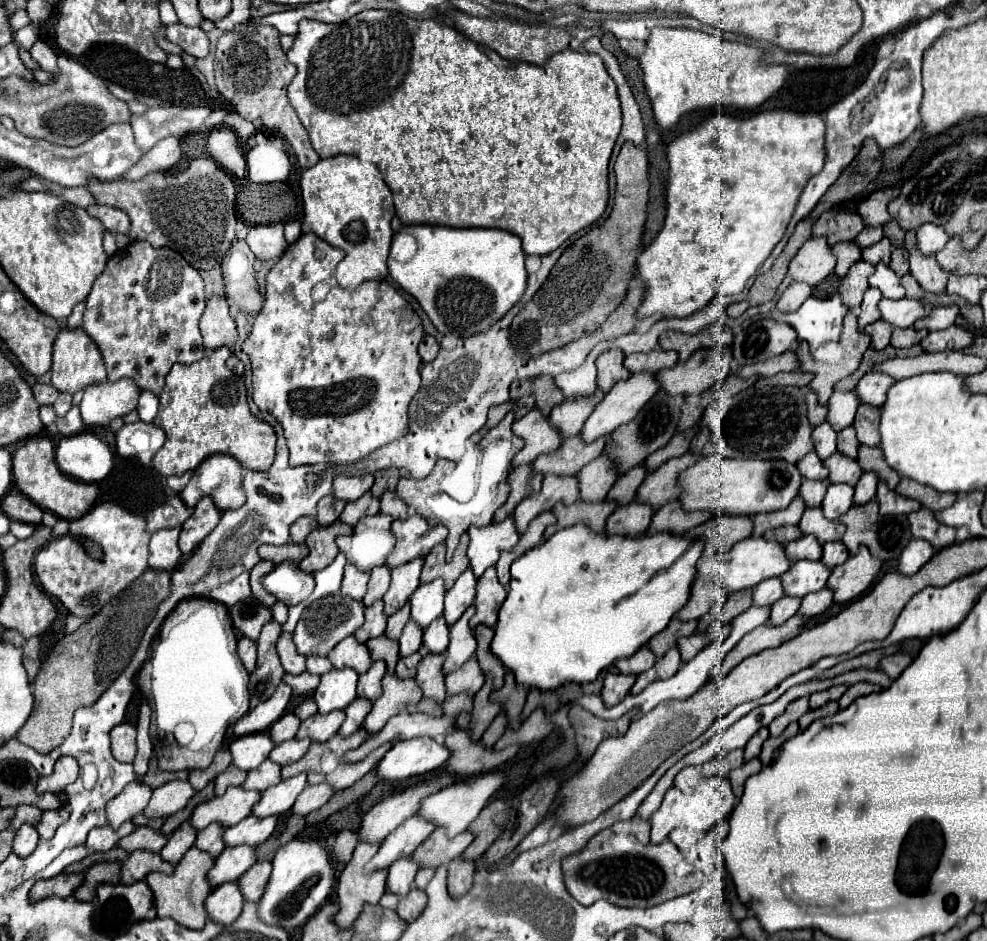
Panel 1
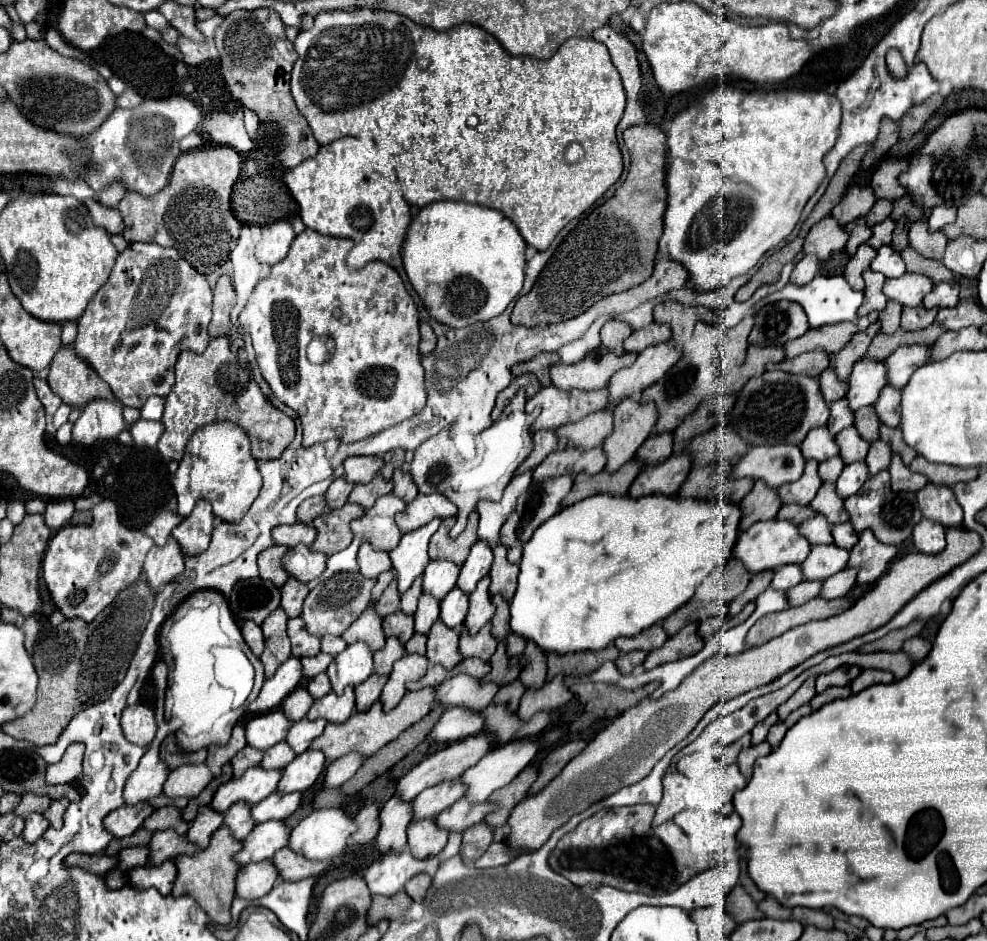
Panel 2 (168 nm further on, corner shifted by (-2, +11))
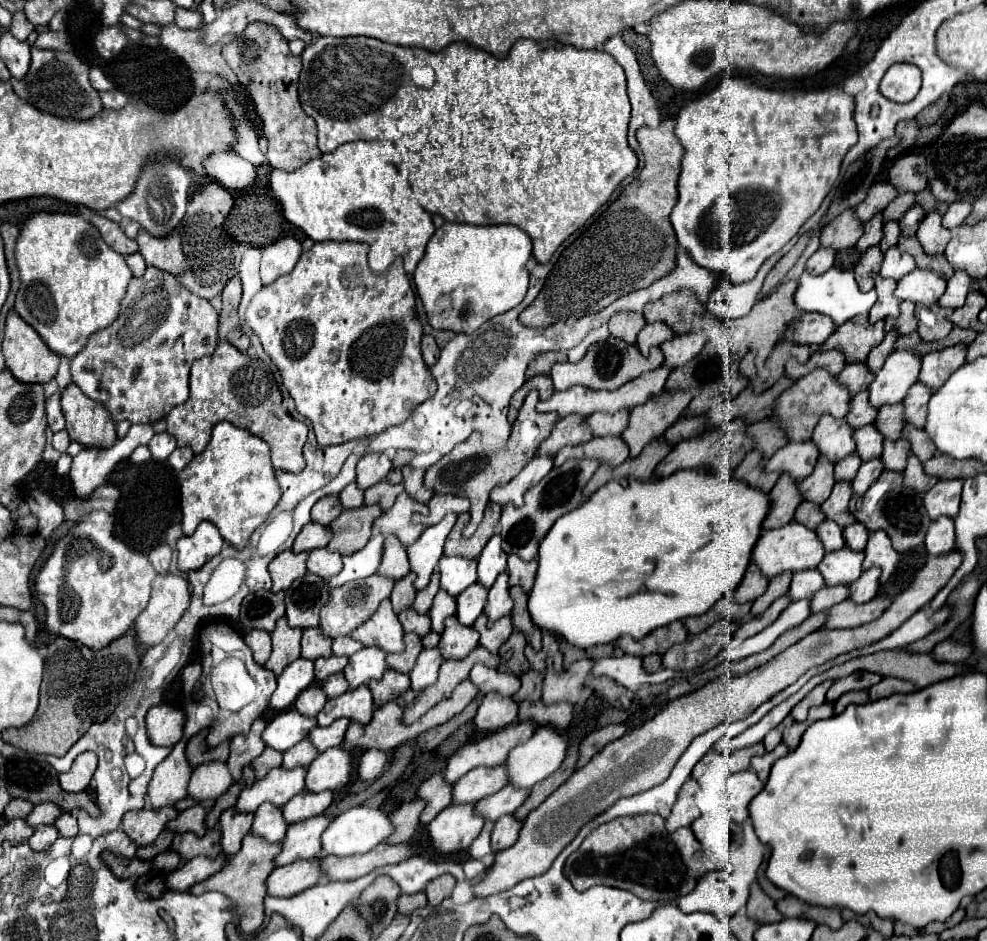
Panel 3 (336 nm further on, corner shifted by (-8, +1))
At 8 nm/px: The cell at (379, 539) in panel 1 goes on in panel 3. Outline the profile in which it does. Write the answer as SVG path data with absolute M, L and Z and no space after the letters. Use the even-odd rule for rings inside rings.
M405 491L397 497L395 505L385 511L375 523L373 529L375 531L383 531L383 535L399 535L399 541L409 547L411 543L415 543L419 539L419 535L423 533L423 525L419 523L411 523L411 517L415 513L425 513L427 505L413 501Z

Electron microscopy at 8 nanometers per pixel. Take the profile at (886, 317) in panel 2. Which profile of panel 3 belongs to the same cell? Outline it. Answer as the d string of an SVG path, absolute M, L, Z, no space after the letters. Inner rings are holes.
M911 301L901 303L901 315L899 315L897 323L895 323L895 329L899 331L899 335L907 335L907 333L915 331L917 319L915 319L913 311L915 311L915 303L911 303Z

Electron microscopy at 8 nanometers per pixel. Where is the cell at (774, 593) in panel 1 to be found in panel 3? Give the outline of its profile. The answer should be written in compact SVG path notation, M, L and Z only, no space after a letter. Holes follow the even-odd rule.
M817 569L793 573L793 581L791 581L791 587L789 587L789 597L791 597L791 601L799 601L799 599L805 599L805 597L811 597L823 585L825 585L823 577L821 577L821 573Z

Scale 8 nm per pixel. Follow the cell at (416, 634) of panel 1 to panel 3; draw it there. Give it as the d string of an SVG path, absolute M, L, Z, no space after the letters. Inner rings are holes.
M443 589L435 595L429 617L431 617L431 631L443 633L443 621L455 615L455 597L447 595Z

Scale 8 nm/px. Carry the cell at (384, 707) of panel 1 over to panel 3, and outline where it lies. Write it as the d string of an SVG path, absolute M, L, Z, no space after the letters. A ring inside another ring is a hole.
M437 647L425 649L423 653L419 653L417 663L411 669L411 673L409 673L409 677L411 677L411 691L421 693L429 685L433 685L437 681L437 671L439 671L441 663L443 663L443 657L441 657Z

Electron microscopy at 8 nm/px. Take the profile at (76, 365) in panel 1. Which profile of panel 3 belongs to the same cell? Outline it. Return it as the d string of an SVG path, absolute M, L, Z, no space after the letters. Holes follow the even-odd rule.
M69 383L61 391L61 409L67 421L67 431L71 435L71 441L79 441L83 447L111 447L115 443L117 423L111 419L107 407L95 403L95 399L87 399L87 395L83 395L83 391L79 391L79 387L75 387L73 383Z

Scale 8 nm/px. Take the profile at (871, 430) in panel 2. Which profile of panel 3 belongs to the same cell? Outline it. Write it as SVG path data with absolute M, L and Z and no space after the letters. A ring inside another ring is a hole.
M883 405L877 413L877 419L873 423L877 431L883 435L883 439L899 439L903 429L903 405Z

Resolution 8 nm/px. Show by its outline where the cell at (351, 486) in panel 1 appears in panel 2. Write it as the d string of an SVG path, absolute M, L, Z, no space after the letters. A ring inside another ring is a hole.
M353 455L345 459L345 479L349 483L369 483L383 467L381 457L365 457L365 455Z

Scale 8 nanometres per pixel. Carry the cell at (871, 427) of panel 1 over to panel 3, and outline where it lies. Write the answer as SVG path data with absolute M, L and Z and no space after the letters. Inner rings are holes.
M915 383L905 399L901 401L903 403L903 419L905 423L917 427L917 429L923 429L925 425L925 411L927 411L927 401L929 401L929 395L933 391L921 383Z

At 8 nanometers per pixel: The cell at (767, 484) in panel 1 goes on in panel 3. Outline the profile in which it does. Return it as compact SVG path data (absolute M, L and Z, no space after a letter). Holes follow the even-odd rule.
M807 441L807 443L789 443L781 447L765 465L765 473L789 473L793 481L803 481L807 475L811 475L815 463L819 459L817 447Z

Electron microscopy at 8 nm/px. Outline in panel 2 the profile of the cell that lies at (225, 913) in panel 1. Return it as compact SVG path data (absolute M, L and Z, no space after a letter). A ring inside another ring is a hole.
M271 859L249 863L241 867L241 873L237 875L237 897L245 899L257 899L267 895L277 883L281 881L279 871L275 869Z

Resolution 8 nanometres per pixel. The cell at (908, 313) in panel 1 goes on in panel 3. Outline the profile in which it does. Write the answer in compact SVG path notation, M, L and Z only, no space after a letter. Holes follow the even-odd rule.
M915 269L905 275L895 289L899 301L913 301L921 305L933 305L945 293L945 279L929 269Z

